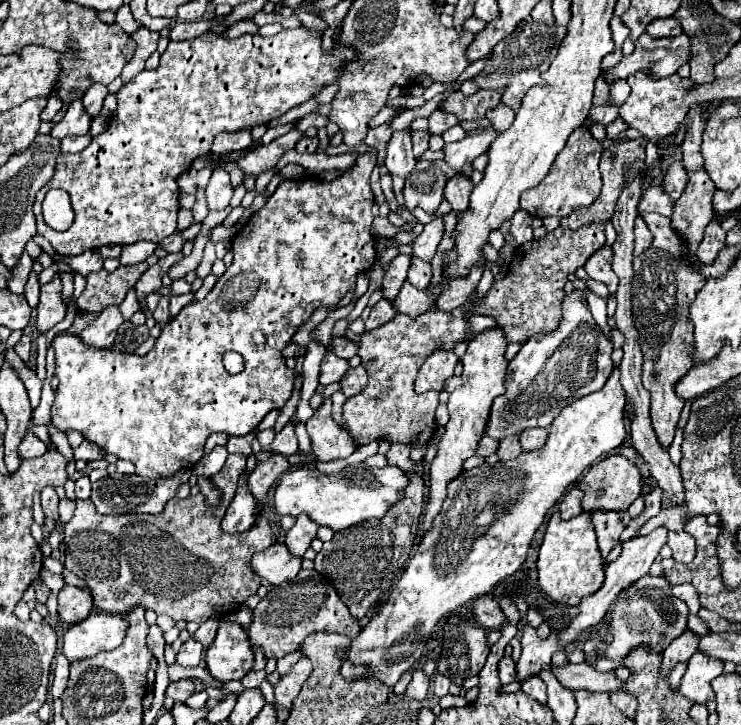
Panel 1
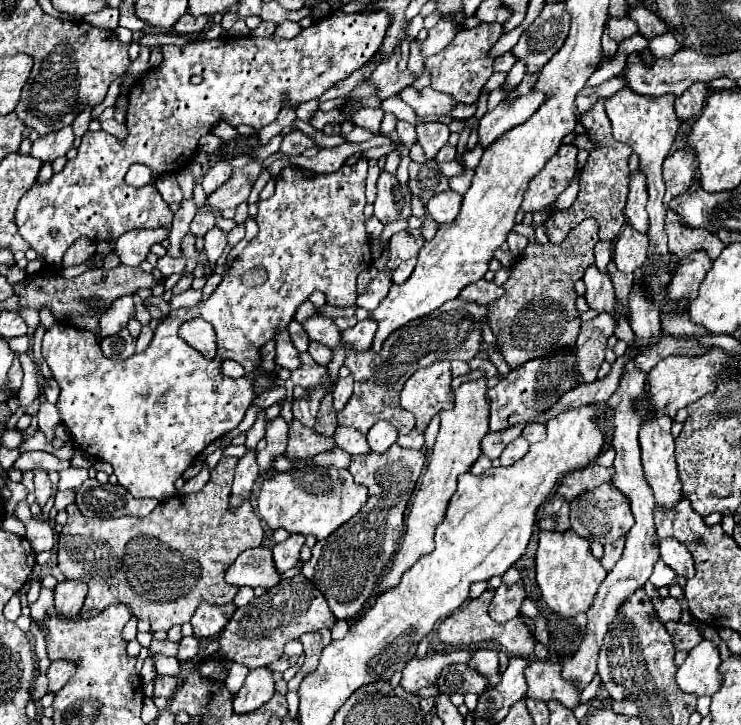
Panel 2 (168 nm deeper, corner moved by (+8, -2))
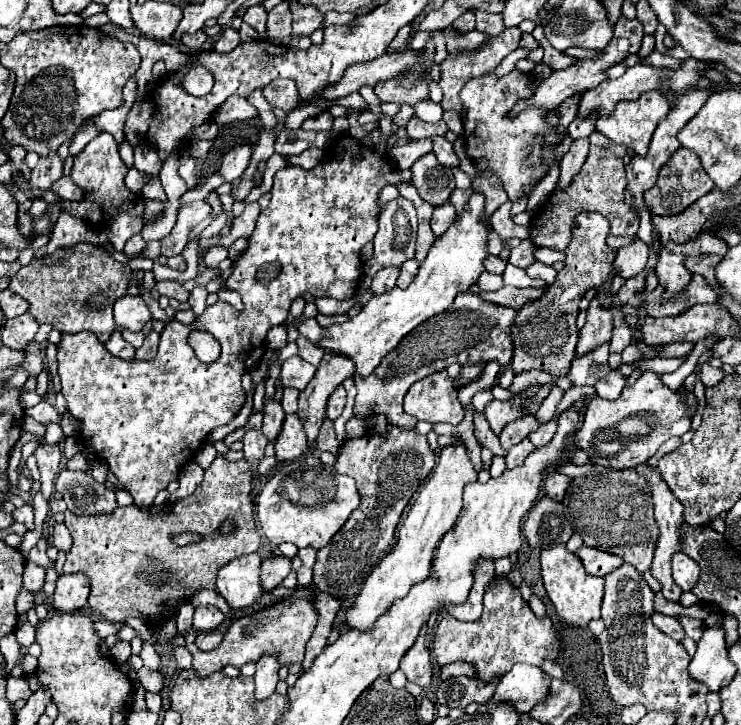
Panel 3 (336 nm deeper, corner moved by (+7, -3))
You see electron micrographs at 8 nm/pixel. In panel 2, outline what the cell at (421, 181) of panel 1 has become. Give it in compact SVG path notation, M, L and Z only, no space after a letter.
M425 161L425 163L411 163L409 165L409 189L415 197L421 199L423 205L441 191L449 189L449 179L443 175L437 161Z

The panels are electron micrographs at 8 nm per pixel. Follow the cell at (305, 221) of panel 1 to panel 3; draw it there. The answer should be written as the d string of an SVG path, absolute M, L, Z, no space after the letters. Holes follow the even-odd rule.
M350 135L340 137L340 143L337 142L333 150L332 160L318 164L312 170L286 166L274 174L272 200L266 208L262 208L256 220L256 230L248 238L248 248L236 260L232 276L226 280L226 286L242 296L242 312L232 308L228 302L216 302L208 306L190 326L170 320L160 334L158 354L148 362L114 358L92 332L62 334L58 344L58 374L68 412L80 424L80 440L108 464L114 476L132 494L136 506L152 506L154 496L160 490L166 490L172 480L178 480L180 468L194 460L210 432L218 426L226 426L240 412L246 400L240 378L258 360L262 360L268 330L286 322L290 304L298 296L308 292L316 298L348 300L356 294L362 280L360 250L364 244L372 242L378 230L376 218L380 208L376 204L376 196L382 186L410 180L412 174L410 170L396 170L374 150L362 150L361 143ZM192 330L206 330L220 342L222 354L214 364L204 364L196 358L194 350L186 342Z

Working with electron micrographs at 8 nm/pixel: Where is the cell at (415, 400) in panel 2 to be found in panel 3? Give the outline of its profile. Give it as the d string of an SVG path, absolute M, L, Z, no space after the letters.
M446 370L434 372L414 382L404 398L404 412L426 422L458 424L464 418L464 408L458 402L458 390Z

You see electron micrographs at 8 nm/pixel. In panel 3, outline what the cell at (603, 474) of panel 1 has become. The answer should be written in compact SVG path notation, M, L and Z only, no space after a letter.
M550 472L544 480L544 494L550 496L552 500L556 500L556 502L562 502L570 482L572 482L570 476L566 476L562 472Z

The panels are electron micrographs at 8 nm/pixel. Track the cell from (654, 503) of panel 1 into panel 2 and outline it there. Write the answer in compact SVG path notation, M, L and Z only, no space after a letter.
M617 539L617 541L613 541L613 543L609 543L609 545L603 547L601 565L605 567L605 571L611 571L613 565L619 561L619 557L623 553L623 543L625 543L625 539Z

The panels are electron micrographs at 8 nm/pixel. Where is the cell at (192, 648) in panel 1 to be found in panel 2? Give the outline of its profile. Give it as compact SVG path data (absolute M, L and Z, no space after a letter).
M183 637L181 643L179 643L179 653L177 653L177 659L179 661L187 661L191 657L195 657L199 653L199 639L197 637Z

